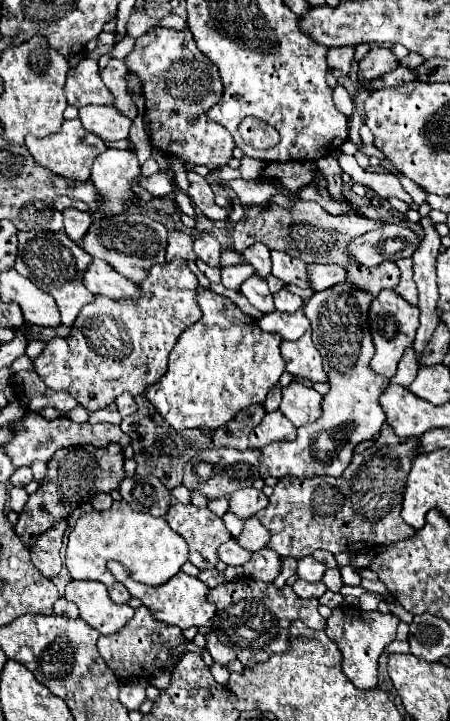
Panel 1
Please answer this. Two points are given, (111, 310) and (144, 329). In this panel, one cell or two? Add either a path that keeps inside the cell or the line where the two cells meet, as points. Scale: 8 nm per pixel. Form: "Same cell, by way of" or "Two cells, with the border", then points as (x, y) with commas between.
Same cell, by way of (130, 313)

